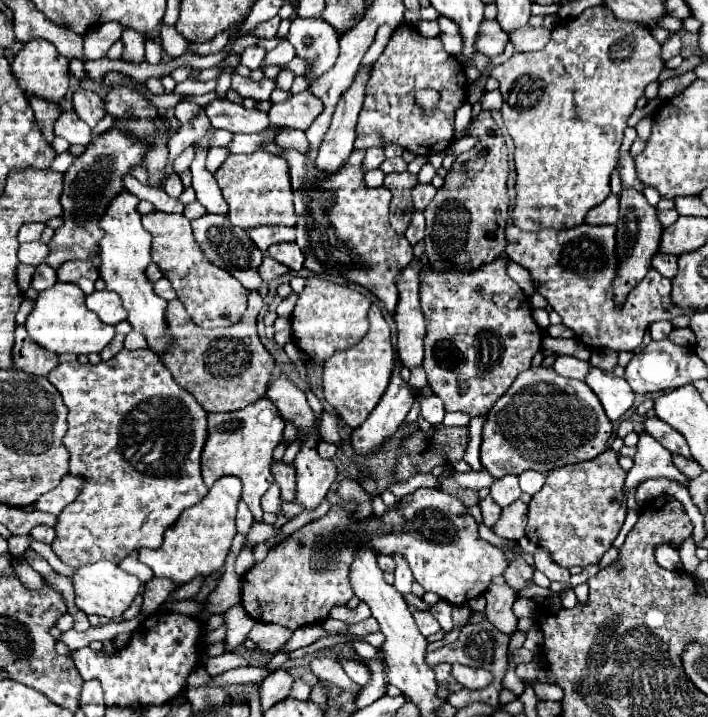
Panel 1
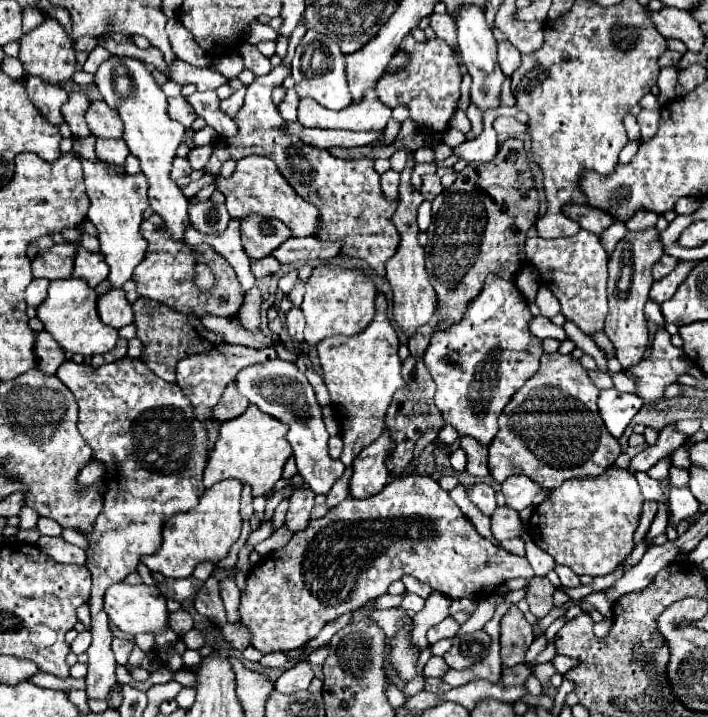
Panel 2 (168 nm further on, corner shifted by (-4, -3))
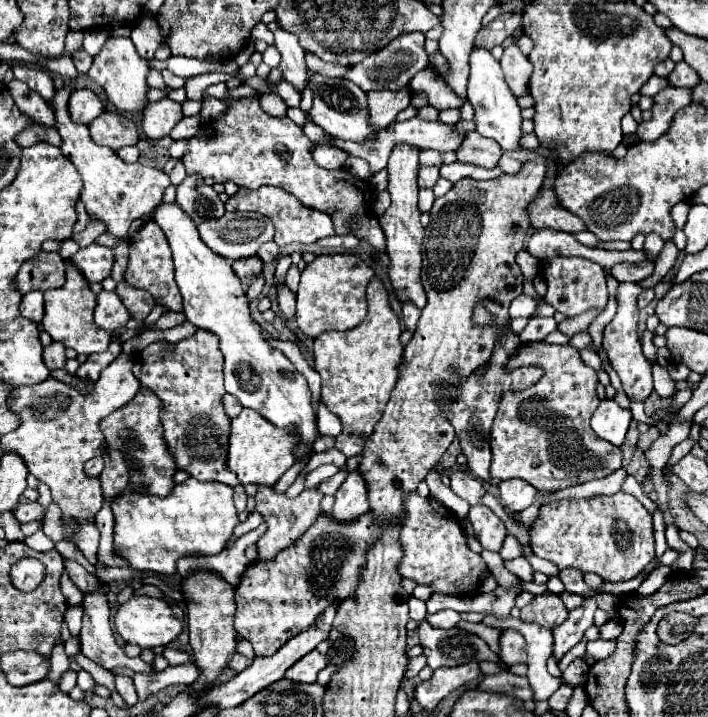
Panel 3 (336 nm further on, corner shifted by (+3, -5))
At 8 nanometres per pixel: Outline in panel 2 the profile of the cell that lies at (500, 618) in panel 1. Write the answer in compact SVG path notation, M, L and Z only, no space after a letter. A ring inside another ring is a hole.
M512 605L510 611L502 619L502 635L500 635L500 645L502 645L502 665L512 667L518 663L524 663L524 655L532 643L532 625L524 619L522 611Z

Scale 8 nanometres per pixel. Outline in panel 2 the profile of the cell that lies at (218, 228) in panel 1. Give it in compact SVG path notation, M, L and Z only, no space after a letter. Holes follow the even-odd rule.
M210 199L202 203L190 203L188 213L192 227L200 233L220 233L230 221L226 205L216 205Z

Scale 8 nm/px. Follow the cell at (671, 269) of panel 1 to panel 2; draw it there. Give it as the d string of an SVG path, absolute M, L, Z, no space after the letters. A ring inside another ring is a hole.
M662 255L660 261L654 265L654 271L652 271L654 279L660 279L660 277L666 277L668 273L672 273L674 265L678 265L678 259L674 259L670 255Z

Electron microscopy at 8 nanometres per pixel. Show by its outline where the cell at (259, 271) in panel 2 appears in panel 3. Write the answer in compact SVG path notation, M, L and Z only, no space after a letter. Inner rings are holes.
M257 255L249 257L249 259L239 259L233 263L233 271L241 279L253 279L263 271L263 263L261 263L261 259L257 259Z

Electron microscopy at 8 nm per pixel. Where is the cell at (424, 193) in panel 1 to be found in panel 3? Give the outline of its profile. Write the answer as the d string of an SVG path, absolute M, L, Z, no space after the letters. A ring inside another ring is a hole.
M421 167L419 171L419 189L433 189L433 185L439 179L437 167Z

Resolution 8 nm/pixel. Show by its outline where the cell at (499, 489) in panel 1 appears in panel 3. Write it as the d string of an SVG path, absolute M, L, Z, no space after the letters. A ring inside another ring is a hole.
M507 479L499 483L499 491L501 491L501 501L509 511L523 511L533 503L533 497L537 493L537 489L533 489L529 483L521 481L521 479Z

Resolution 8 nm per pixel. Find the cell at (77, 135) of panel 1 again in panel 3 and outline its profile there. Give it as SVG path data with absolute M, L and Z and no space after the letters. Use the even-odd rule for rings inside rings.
M73 89L67 107L71 121L79 125L89 125L105 109L103 101L91 89Z

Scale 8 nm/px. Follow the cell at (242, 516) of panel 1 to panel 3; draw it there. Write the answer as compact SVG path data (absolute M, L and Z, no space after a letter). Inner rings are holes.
M199 329L193 337L173 345L173 351L161 343L153 343L135 355L133 375L141 385L149 387L165 407L161 415L165 439L169 449L187 449L187 457L175 457L177 467L187 471L199 481L221 481L235 491L235 509L241 513L247 503L247 495L239 479L225 467L225 447L229 437L231 419L221 407L223 389L223 353L219 349L217 335Z

